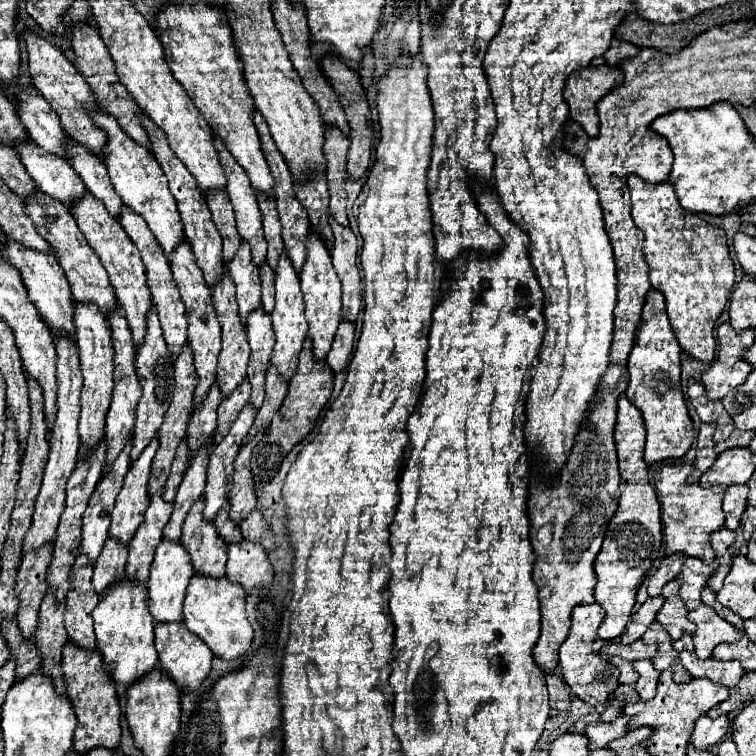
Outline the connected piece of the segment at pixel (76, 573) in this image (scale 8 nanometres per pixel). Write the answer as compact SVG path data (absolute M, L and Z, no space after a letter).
M78 556L72 566L72 582L66 594L64 624L70 642L74 642L78 648L94 652L96 638L94 638L92 610L98 606L100 596L92 590L90 578L92 578L92 566L84 556Z

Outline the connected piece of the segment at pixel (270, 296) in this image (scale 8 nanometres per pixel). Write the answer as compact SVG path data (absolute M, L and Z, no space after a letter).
M266 262L260 266L260 280L262 280L262 308L264 312L270 314L274 308L274 272Z

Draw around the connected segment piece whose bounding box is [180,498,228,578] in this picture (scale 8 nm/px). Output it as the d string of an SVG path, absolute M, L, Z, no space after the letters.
M196 500L182 526L182 546L188 550L194 572L210 578L222 578L226 570L226 544L212 522L202 518L204 500Z

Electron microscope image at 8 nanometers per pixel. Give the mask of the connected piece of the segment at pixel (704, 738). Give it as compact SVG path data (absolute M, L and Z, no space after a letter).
M706 714L700 716L700 720L696 720L696 728L692 732L690 742L698 748L698 750L708 750L714 744L722 742L724 736L730 730L730 720L728 716L718 716L718 718L708 718Z

